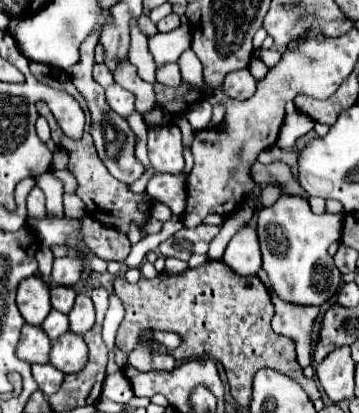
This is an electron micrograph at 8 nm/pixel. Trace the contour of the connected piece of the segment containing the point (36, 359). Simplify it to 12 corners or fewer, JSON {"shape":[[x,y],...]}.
{"shape":[[24,324],[16,354],[30,364],[48,364],[48,334]]}

